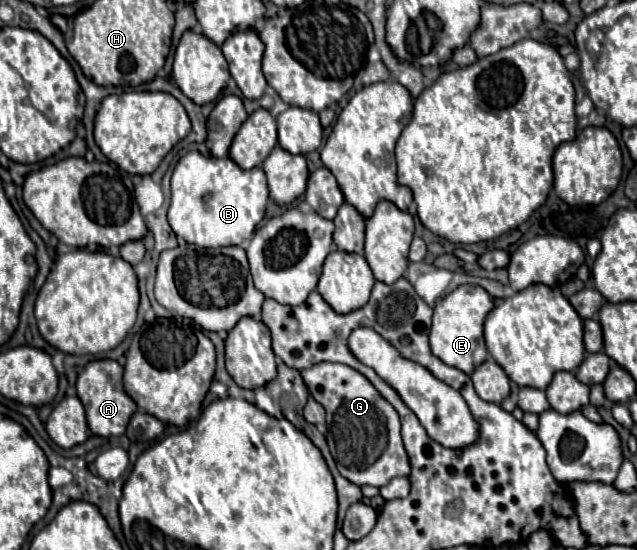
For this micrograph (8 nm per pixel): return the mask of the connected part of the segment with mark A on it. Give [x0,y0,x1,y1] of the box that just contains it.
[76,359,136,437]

